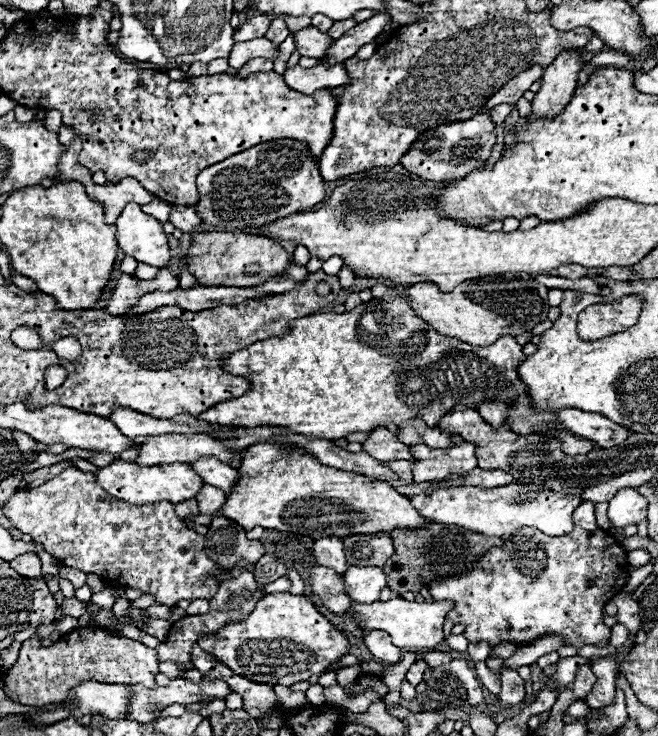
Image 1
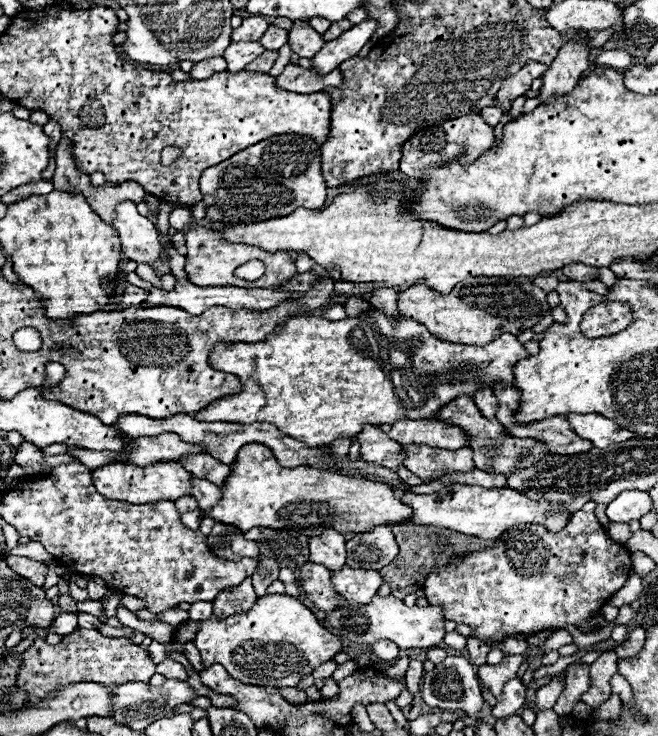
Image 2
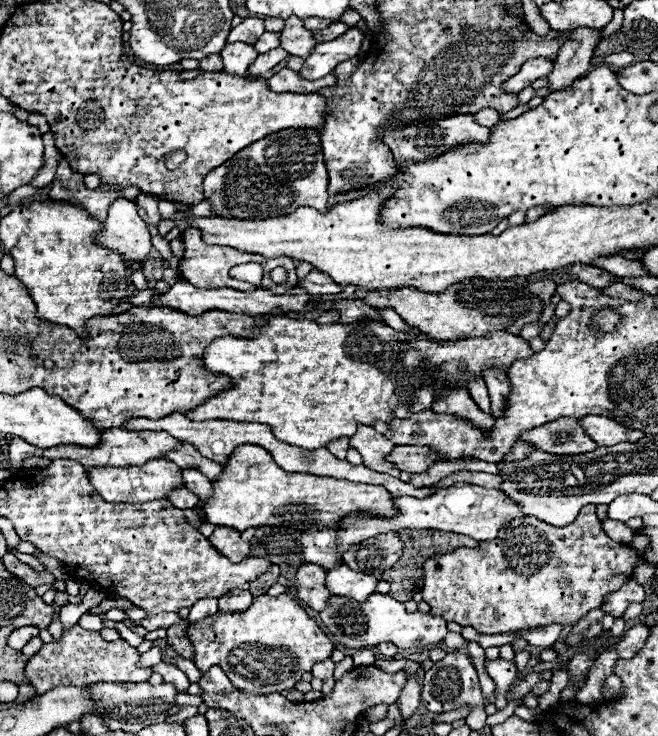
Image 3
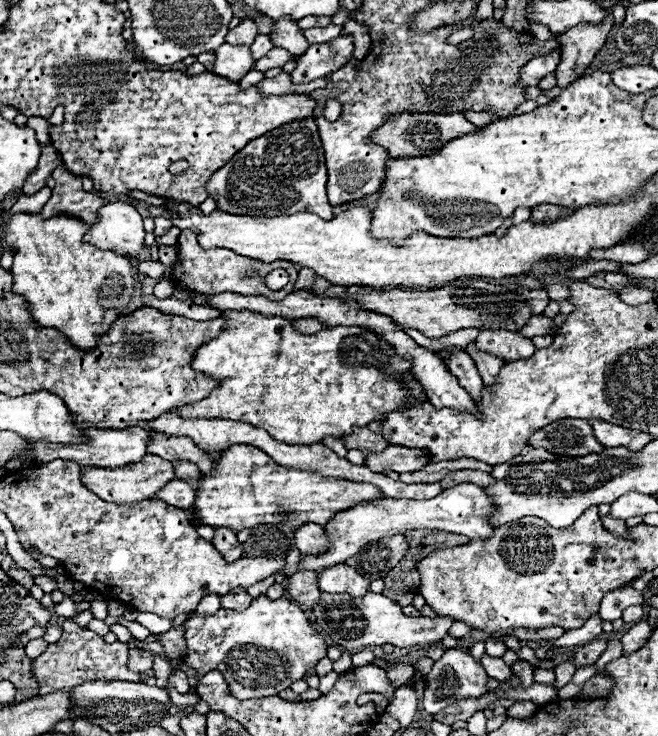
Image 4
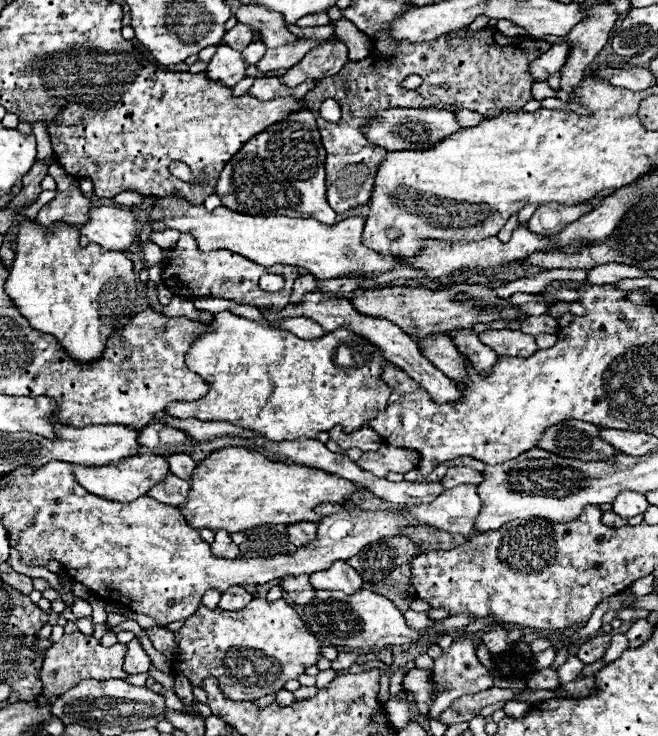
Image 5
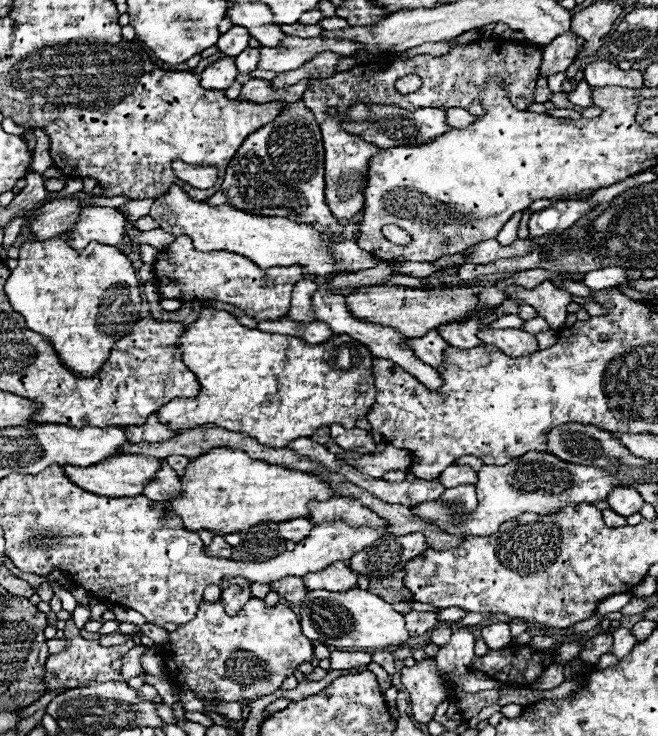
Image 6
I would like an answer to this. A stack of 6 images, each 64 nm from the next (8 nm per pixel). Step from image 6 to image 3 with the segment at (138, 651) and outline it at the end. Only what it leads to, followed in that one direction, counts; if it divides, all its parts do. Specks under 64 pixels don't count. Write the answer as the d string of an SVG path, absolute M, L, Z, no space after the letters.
M152 646L148 652L142 654L142 666L156 666L162 660L162 650L160 646Z

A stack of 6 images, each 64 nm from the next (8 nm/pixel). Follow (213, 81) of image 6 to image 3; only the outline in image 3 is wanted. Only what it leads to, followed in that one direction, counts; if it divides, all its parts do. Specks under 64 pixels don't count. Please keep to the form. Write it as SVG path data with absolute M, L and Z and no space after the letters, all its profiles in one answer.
M234 42L224 46L224 50L220 52L222 62L224 62L224 72L234 74L234 76L242 76L248 66L256 60L256 48L254 44L246 44L246 42Z

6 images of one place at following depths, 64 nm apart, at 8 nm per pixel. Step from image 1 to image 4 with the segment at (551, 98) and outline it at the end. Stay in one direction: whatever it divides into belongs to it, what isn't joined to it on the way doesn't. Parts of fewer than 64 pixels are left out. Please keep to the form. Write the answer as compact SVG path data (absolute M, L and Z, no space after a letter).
M608 16L606 22L602 22L600 26L580 24L562 36L556 36L556 40L562 42L560 64L554 72L556 86L566 88L570 82L584 76L584 72L590 66L590 62L594 60L596 52L604 46L606 36L612 28L612 20L614 18Z

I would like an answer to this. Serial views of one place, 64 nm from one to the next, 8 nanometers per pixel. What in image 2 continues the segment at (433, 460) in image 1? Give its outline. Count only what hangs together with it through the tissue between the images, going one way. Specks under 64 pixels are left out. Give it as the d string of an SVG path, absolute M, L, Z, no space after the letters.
M404 446L406 460L404 466L416 474L420 480L436 480L448 472L470 472L474 468L472 448L464 446L460 450L440 450L430 446Z

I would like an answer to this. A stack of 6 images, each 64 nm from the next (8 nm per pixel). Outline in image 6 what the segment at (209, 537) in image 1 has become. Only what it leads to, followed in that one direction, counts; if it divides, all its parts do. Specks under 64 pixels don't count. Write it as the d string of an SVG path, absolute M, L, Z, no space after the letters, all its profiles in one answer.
M216 534L216 536L214 536L214 540L212 540L212 544L210 544L210 546L206 546L206 552L208 552L210 556L230 558L230 556L232 556L232 546L230 546L230 544L226 544L226 540L224 540L224 536L222 536L222 534Z

